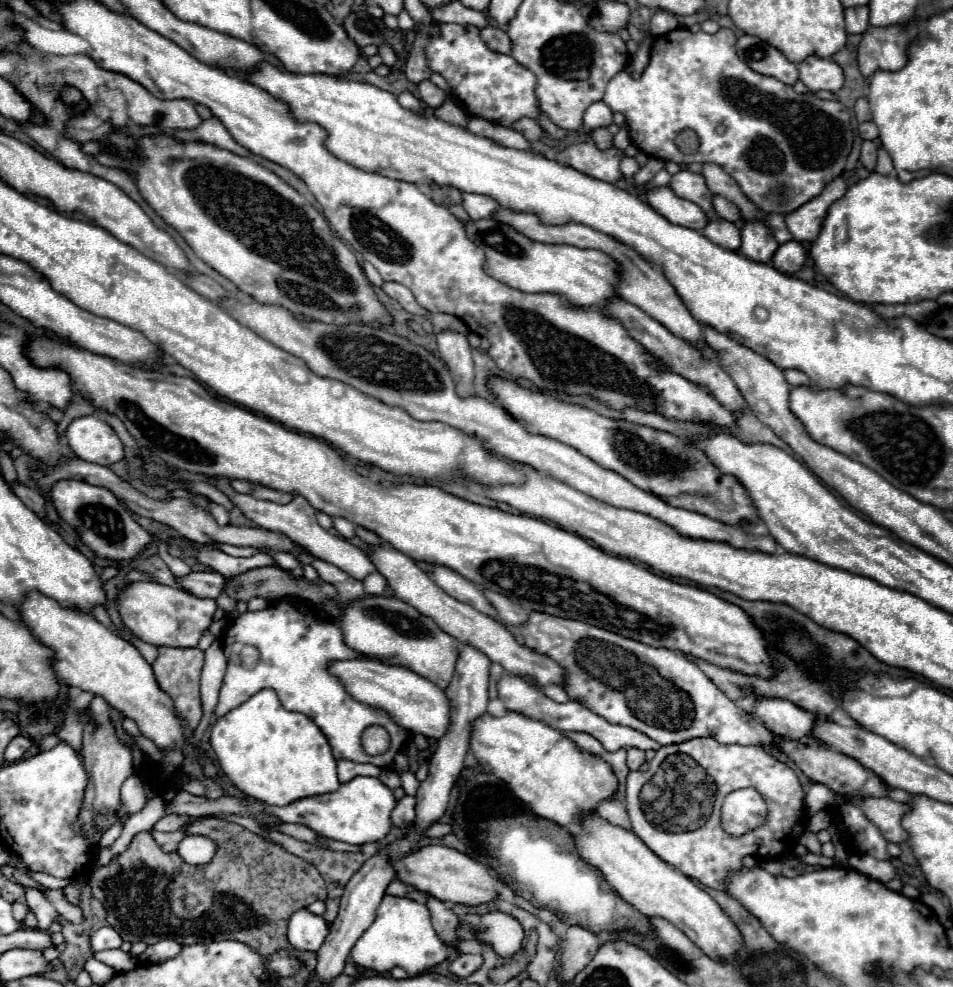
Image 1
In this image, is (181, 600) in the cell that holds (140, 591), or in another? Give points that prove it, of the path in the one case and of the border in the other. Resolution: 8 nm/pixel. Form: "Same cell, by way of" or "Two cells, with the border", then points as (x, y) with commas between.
Same cell, by way of (160, 596)

